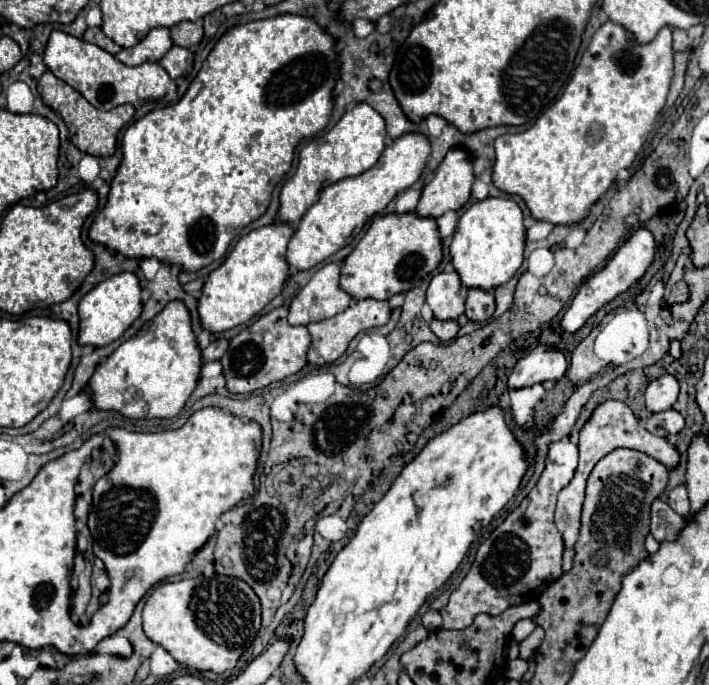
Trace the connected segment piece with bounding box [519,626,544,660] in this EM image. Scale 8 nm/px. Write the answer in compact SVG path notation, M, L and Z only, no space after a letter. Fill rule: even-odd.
M538 626L526 640L520 642L519 657L522 658L522 660L528 660L528 658L536 652L536 648L540 646L542 638L544 638L544 630Z

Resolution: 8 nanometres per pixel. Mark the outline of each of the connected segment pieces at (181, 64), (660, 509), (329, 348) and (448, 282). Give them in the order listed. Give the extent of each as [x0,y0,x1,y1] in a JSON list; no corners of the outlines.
[[160,46,194,78],[650,498,684,542],[308,298,390,366],[426,270,468,320]]

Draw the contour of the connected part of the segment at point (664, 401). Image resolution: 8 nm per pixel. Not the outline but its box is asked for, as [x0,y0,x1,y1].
[646,374,678,414]

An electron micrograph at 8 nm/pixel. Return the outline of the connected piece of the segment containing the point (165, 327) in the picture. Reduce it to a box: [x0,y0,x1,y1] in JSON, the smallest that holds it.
[86,302,202,418]

